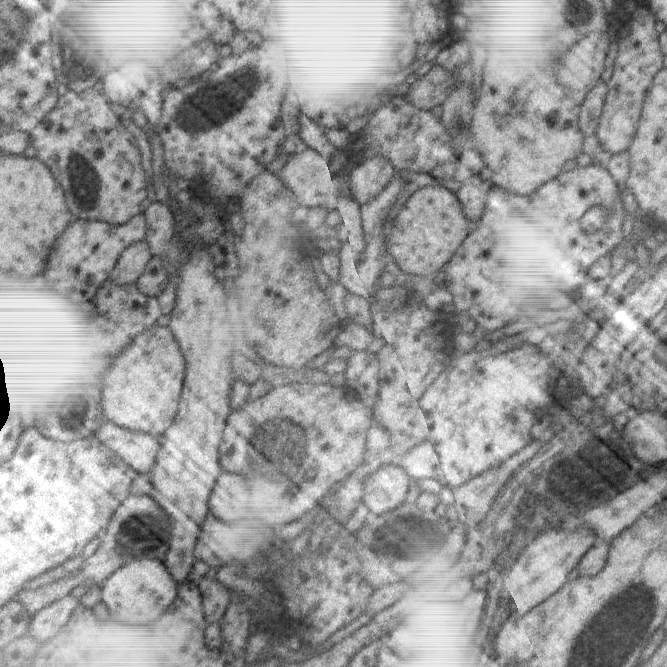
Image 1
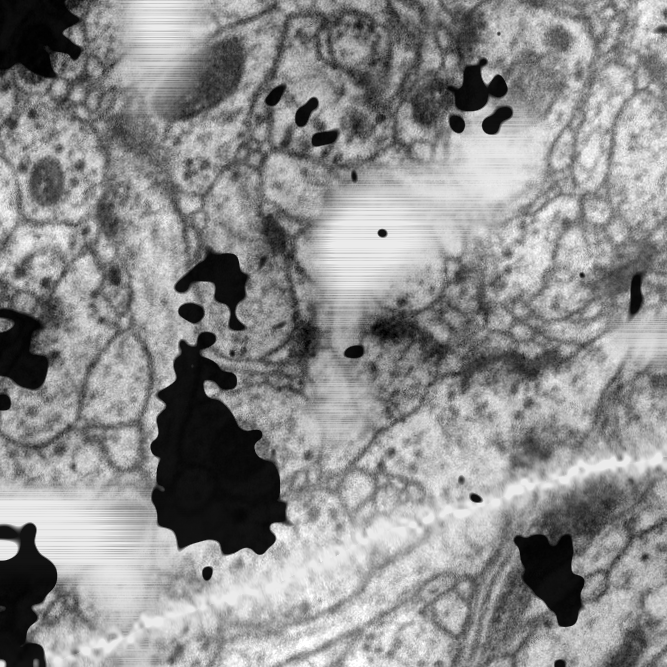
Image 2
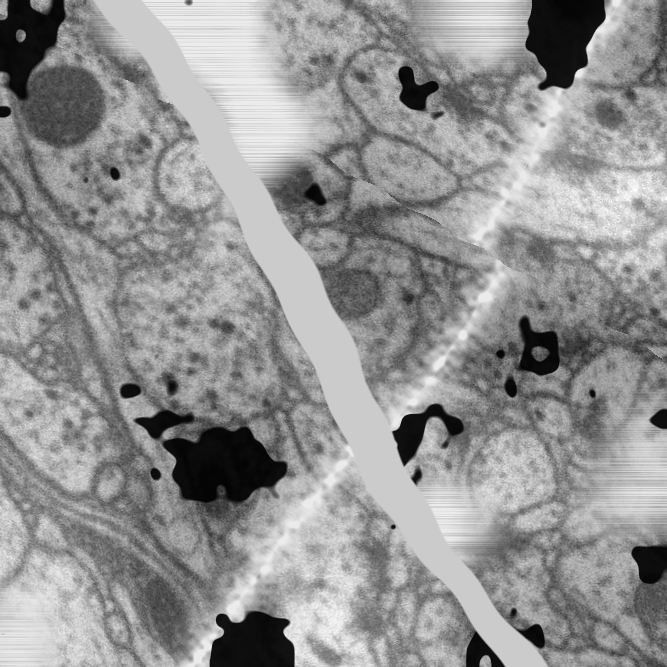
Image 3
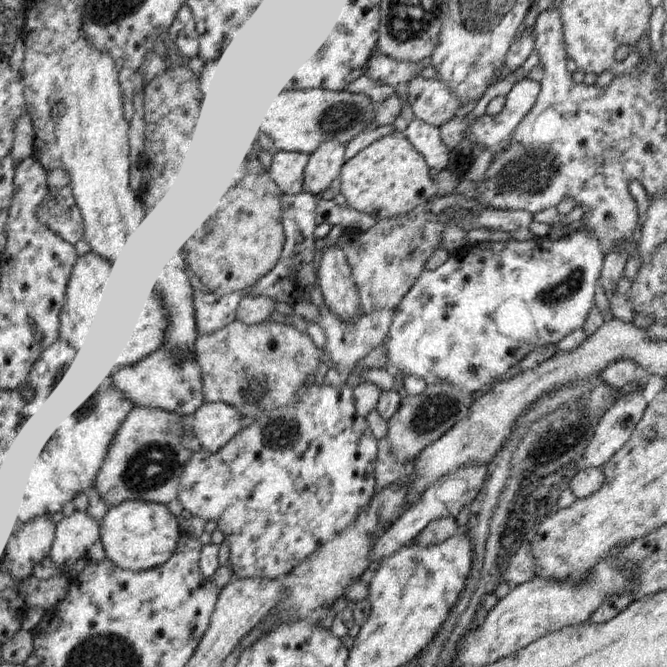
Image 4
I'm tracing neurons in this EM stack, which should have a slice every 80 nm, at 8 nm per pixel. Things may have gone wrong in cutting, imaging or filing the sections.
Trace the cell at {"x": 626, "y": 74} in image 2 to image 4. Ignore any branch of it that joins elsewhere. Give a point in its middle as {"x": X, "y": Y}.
{"x": 576, "y": 142}

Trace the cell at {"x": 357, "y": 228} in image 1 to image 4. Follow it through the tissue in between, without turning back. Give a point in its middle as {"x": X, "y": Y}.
{"x": 287, "y": 168}

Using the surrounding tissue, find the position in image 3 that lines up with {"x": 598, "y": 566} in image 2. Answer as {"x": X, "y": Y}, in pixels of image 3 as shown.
{"x": 135, "y": 643}

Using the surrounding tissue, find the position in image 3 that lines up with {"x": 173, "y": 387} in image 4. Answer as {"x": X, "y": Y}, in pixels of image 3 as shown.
{"x": 373, "y": 216}

